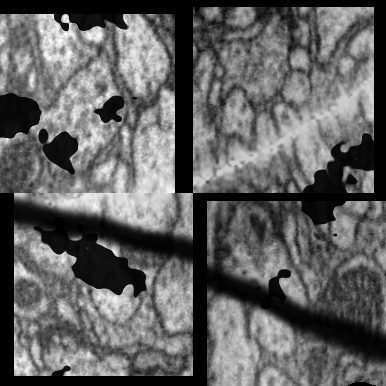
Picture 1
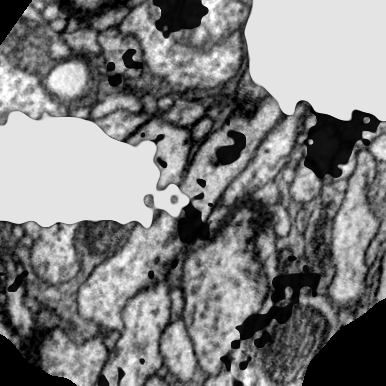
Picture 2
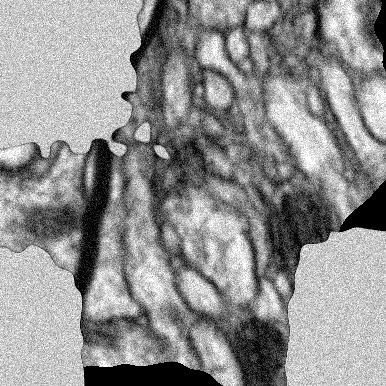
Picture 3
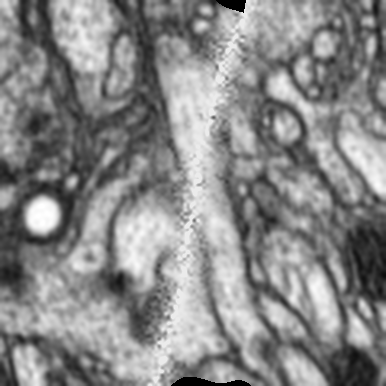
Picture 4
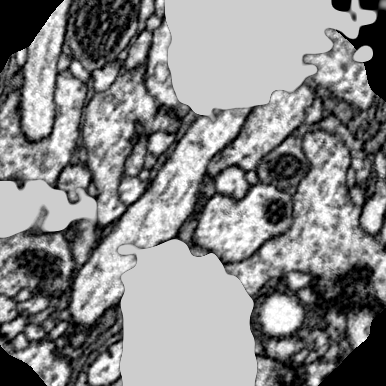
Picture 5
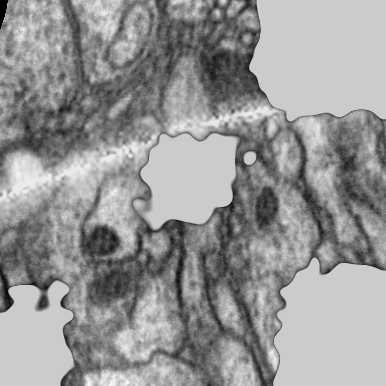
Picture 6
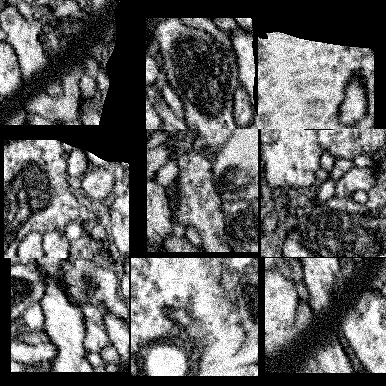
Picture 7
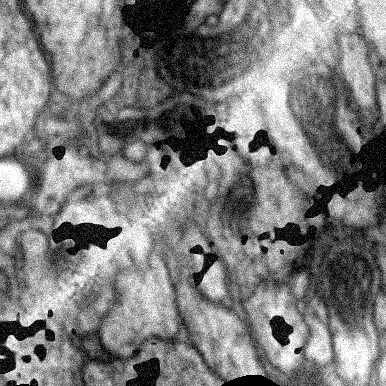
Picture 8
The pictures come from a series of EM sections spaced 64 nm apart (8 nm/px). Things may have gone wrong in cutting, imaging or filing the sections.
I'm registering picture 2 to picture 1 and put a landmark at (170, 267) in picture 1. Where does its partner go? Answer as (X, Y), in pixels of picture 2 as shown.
(114, 267)

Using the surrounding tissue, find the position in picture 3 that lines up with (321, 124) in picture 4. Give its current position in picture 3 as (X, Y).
(253, 97)

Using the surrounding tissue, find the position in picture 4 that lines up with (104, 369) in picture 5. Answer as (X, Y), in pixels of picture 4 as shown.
(125, 51)

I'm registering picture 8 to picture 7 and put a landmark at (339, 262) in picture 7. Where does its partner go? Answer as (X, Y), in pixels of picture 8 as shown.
(194, 205)

